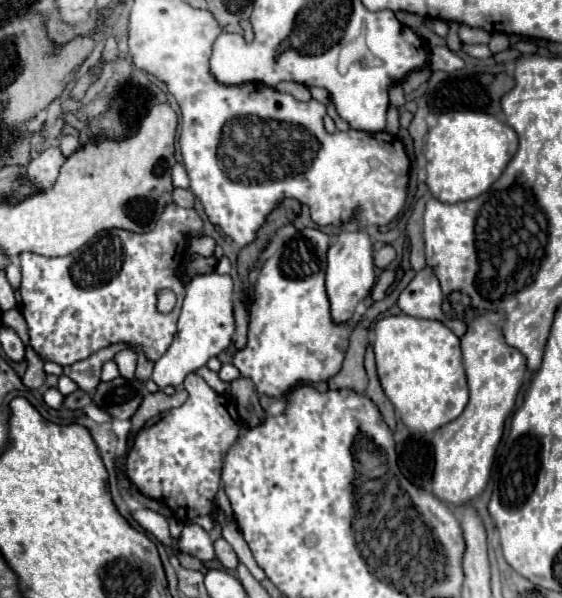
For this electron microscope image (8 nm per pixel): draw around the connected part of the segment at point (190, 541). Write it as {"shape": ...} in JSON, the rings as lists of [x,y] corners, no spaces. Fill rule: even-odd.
{"shape":[[[185,526],[183,528],[183,534],[181,534],[181,540],[179,542],[173,542],[181,552],[189,552],[193,554],[195,558],[203,560],[203,562],[209,562],[215,558],[215,548],[213,548],[213,540],[209,538],[209,534],[199,528],[199,526]]]}

